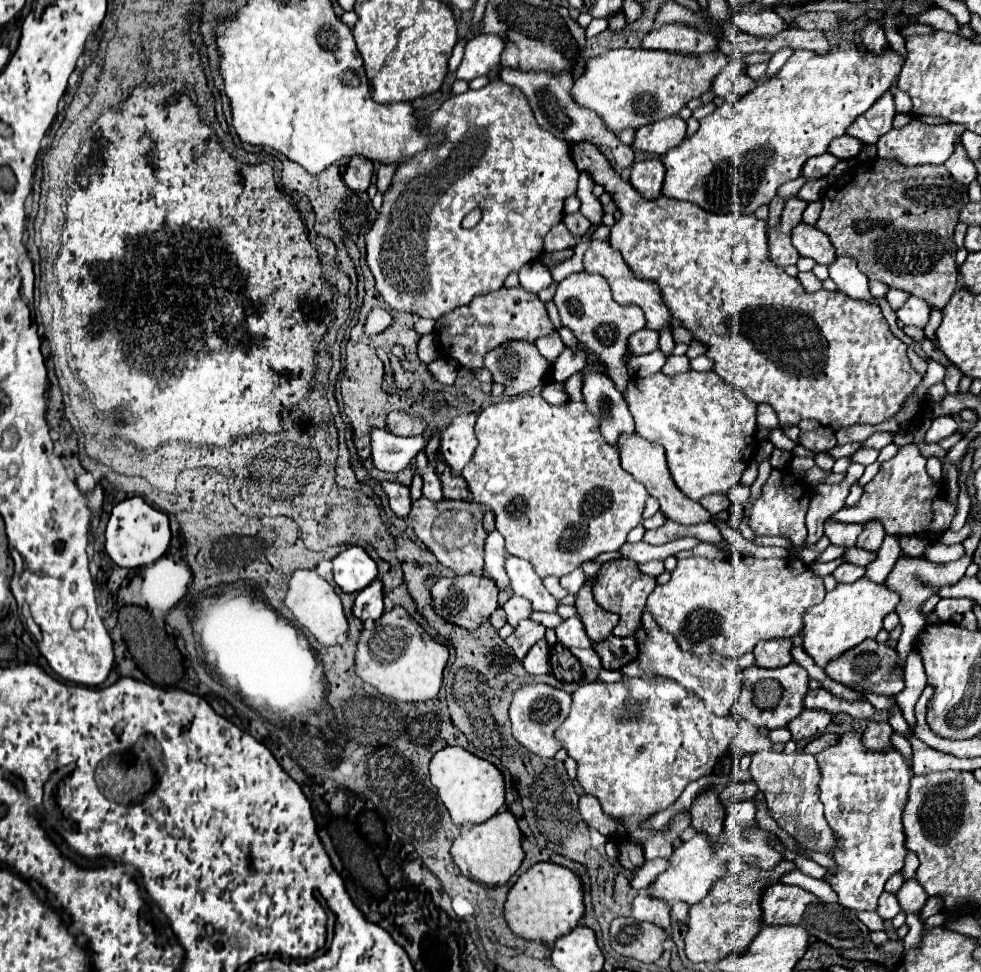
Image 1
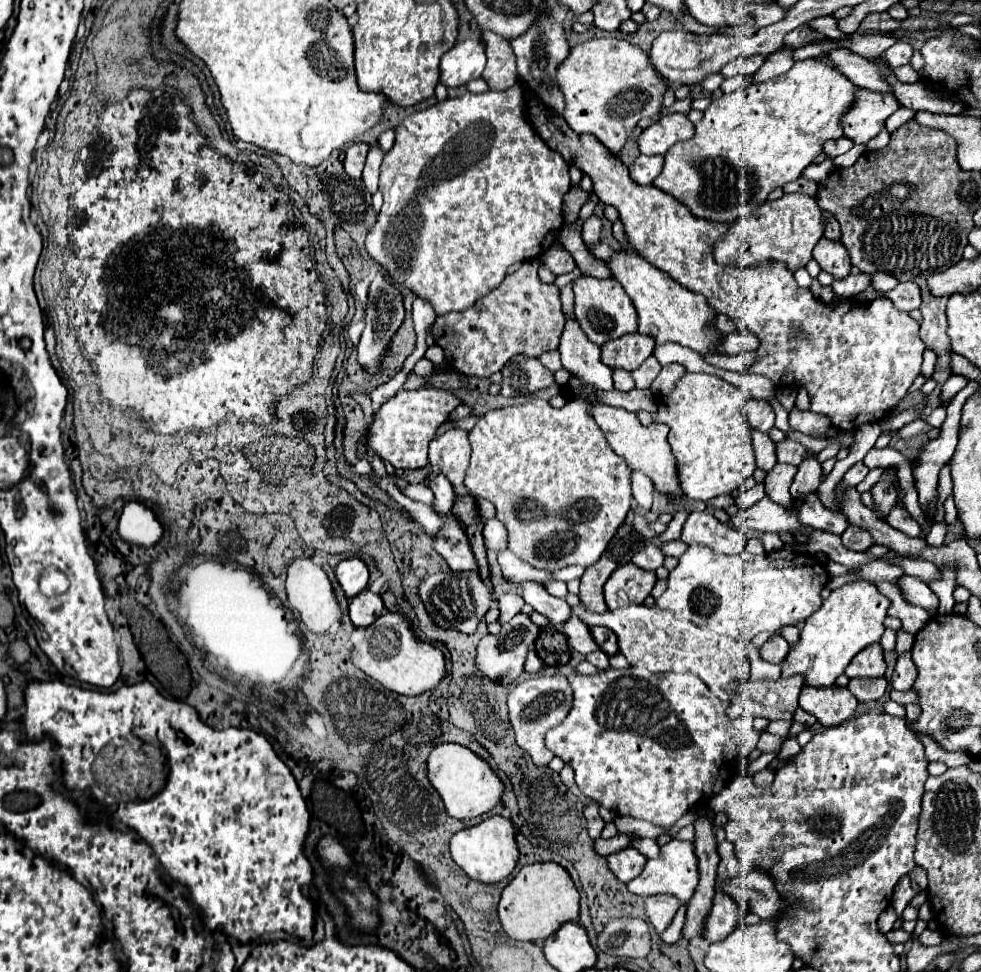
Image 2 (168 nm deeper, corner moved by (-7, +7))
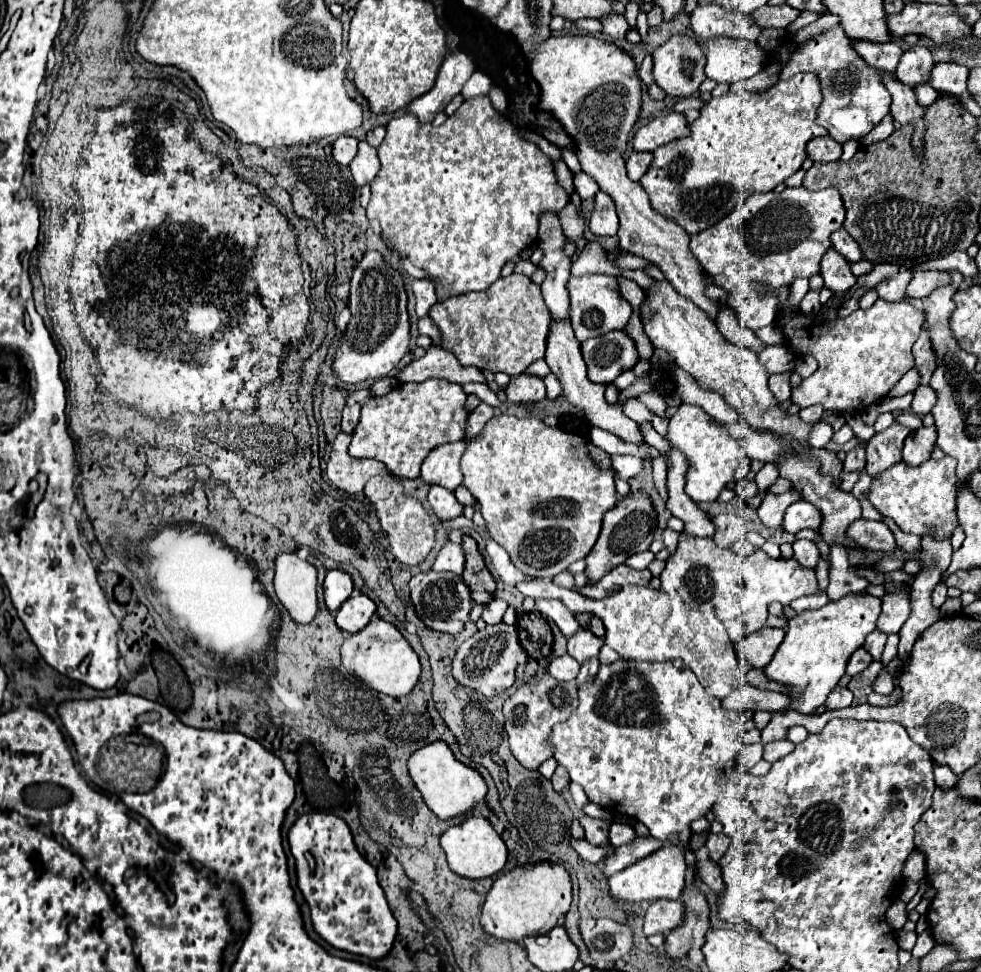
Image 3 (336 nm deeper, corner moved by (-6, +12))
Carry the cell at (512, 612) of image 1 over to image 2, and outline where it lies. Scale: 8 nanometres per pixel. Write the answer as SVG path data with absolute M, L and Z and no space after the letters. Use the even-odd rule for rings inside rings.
M508 593L508 595L502 595L498 597L498 609L500 609L500 617L498 617L498 623L506 623L510 621L516 613L520 613L524 605L524 599L520 595L514 595L514 593Z

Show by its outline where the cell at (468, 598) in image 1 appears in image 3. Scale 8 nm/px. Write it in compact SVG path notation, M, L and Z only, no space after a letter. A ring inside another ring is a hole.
M419 572L417 576L411 578L409 582L411 590L411 600L415 606L417 616L427 624L431 630L447 632L447 634L459 634L469 620L469 612L473 608L471 600L471 590L463 582L459 574L453 572Z

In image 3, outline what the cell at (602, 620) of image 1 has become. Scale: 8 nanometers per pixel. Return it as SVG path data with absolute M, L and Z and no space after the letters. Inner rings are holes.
M631 494L629 498L619 500L619 504L607 512L607 516L603 518L603 528L599 534L599 540L595 544L595 548L591 550L591 554L585 558L587 560L587 568L585 574L589 578L589 584L599 582L609 570L617 568L619 564L625 564L625 560L637 552L643 552L649 548L649 544L653 542L653 534L657 528L657 518L655 518L655 510L651 500L645 494Z

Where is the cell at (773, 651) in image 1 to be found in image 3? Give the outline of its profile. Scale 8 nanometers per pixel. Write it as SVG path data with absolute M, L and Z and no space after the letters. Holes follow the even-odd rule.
M769 626L761 628L759 632L753 632L751 636L745 636L737 646L741 662L745 666L765 668L771 662L783 638L785 638L783 628L769 628Z

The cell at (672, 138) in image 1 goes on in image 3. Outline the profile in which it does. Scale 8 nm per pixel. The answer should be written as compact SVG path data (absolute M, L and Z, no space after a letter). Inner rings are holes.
M671 112L667 116L655 118L647 126L643 126L633 138L633 148L639 150L639 152L643 152L643 150L653 152L655 148L659 148L659 146L663 146L671 140L683 138L687 134L689 134L687 118L683 114Z

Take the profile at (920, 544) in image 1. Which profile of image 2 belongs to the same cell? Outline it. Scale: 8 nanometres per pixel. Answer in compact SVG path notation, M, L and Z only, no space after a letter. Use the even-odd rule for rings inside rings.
M894 505L892 511L888 513L886 521L888 521L894 529L898 529L900 533L904 533L904 535L908 535L908 537L918 537L918 533L920 533L918 521L912 519L912 515L910 515L910 513L906 511L906 507L902 507L902 505Z

